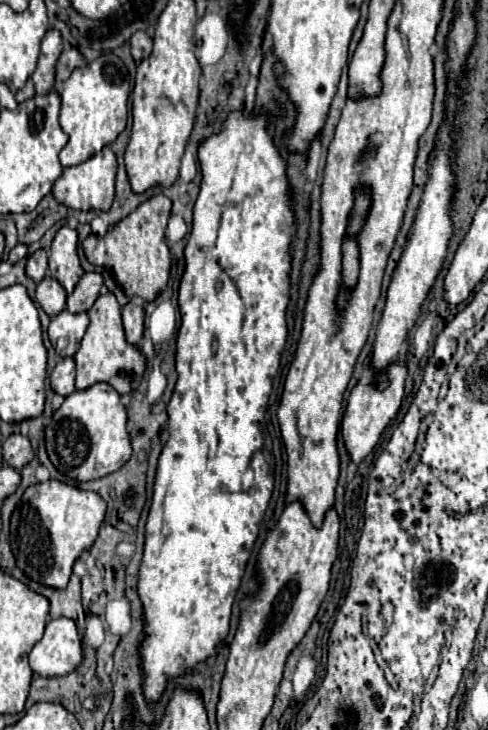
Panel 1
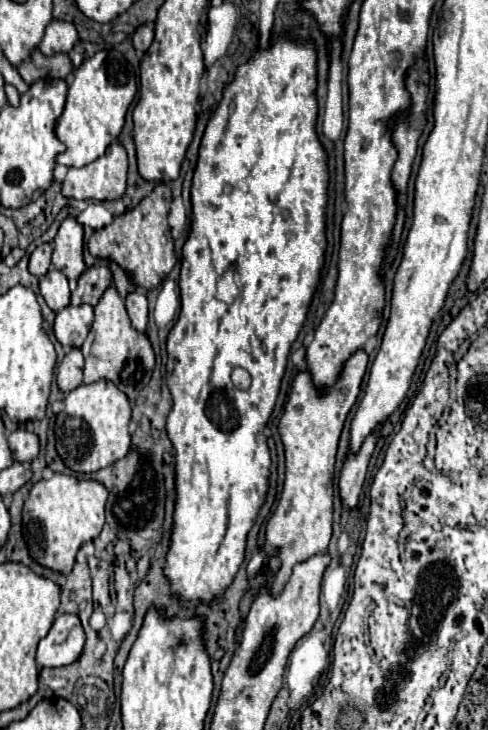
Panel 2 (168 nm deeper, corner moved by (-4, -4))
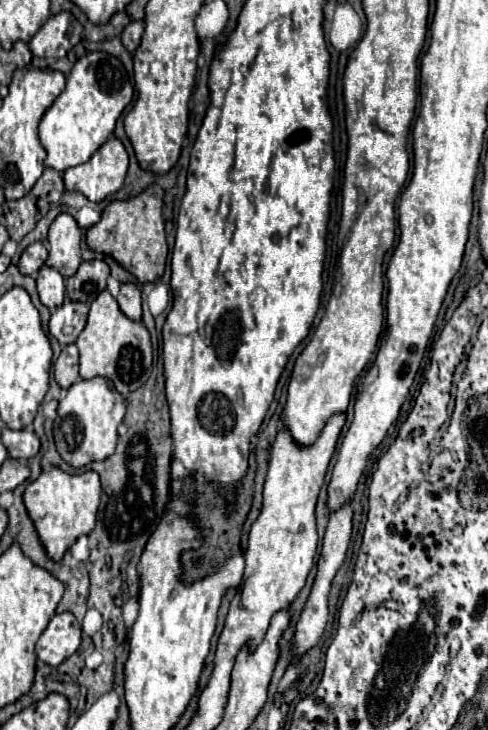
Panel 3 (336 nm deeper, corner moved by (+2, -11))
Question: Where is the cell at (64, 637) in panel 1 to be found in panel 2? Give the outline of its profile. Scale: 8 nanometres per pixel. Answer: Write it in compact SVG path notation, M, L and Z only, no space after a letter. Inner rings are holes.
M60 614L48 636L40 640L36 664L40 668L62 668L76 662L84 648L84 630L76 614Z

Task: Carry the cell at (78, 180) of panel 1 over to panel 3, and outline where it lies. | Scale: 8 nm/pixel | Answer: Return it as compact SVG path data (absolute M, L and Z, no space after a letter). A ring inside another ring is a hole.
M110 137L90 161L64 171L68 191L86 195L92 203L100 203L114 195L122 185L128 171L128 153L120 139Z

